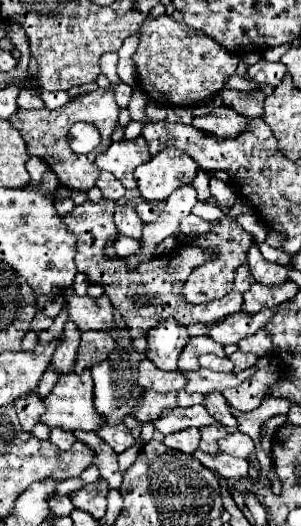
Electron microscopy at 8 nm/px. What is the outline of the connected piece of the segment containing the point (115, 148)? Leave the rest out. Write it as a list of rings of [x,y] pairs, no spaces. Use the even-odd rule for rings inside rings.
[[[143,136],[135,140],[121,140],[113,142],[103,154],[99,154],[99,170],[111,172],[125,188],[137,188],[133,172],[139,164],[151,158],[147,150],[147,142]]]

